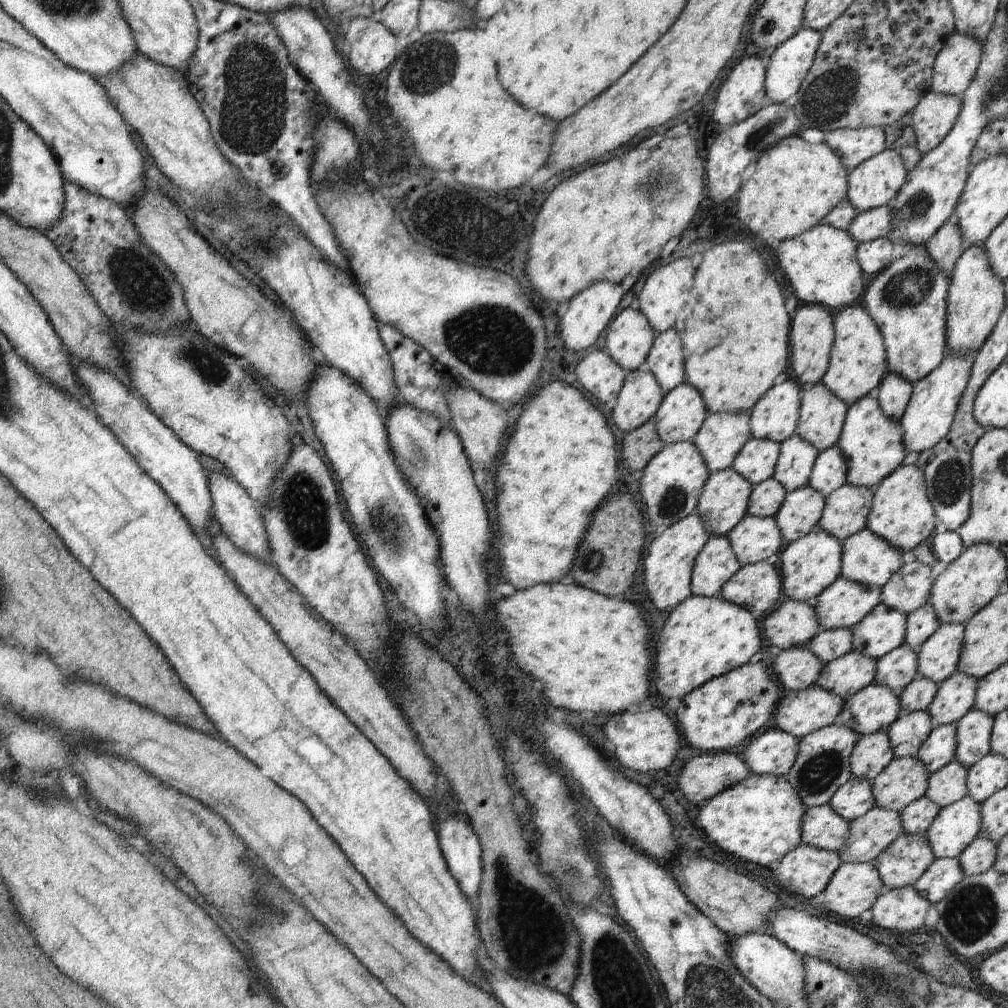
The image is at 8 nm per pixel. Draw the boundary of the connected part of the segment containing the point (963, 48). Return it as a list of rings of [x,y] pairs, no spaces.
[[[951,34],[936,55],[930,92],[963,96],[976,74],[983,47],[968,35]]]

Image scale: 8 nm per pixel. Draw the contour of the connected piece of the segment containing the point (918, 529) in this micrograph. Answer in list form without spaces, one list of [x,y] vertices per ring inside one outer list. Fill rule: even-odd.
[[[900,465],[874,488],[866,528],[902,552],[928,540],[934,530],[935,512],[927,495],[924,473],[914,465]]]

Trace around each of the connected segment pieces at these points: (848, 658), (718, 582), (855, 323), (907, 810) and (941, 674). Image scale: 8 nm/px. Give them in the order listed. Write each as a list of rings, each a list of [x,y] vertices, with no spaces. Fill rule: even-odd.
[[[852,650],[826,663],[813,686],[833,692],[847,701],[856,691],[873,683],[876,661]]]
[[[711,536],[696,555],[691,591],[703,597],[718,596],[725,582],[742,567],[727,536]]]
[[[845,306],[836,316],[833,314],[834,342],[831,348],[828,370],[821,383],[848,406],[877,388],[887,369],[883,336],[872,317],[860,306]]]
[[[925,796],[911,802],[899,811],[903,832],[909,835],[924,835],[940,809]]]
[[[940,625],[930,638],[917,649],[917,674],[934,681],[944,682],[957,670],[964,638],[964,625]]]

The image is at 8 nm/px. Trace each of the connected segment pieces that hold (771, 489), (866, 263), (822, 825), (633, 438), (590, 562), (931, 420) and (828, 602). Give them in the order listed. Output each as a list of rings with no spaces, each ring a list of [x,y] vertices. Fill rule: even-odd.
[[[774,477],[753,485],[747,514],[753,517],[773,517],[786,498],[786,489]]]
[[[885,237],[859,243],[856,254],[863,272],[866,272],[866,274],[880,273],[884,270],[884,267],[892,262],[894,243],[891,243]]]
[[[829,804],[808,807],[801,822],[801,844],[838,852],[849,835],[849,822],[838,816]]]
[[[654,420],[646,421],[636,430],[627,432],[622,442],[622,462],[625,470],[643,470],[648,461],[666,446],[656,432]]]
[[[617,489],[608,493],[596,507],[583,541],[576,547],[569,581],[607,597],[621,598],[634,582],[636,570],[643,562],[642,544],[647,527],[640,517],[642,512],[631,494]]]
[[[946,350],[944,360],[928,376],[913,382],[912,396],[899,425],[903,430],[902,440],[908,452],[924,452],[936,446],[950,430],[960,395],[964,392],[970,376],[974,355],[960,357]]]
[[[838,577],[826,590],[806,602],[815,610],[817,621],[822,629],[850,629],[878,606],[880,593],[879,588],[856,584]]]

